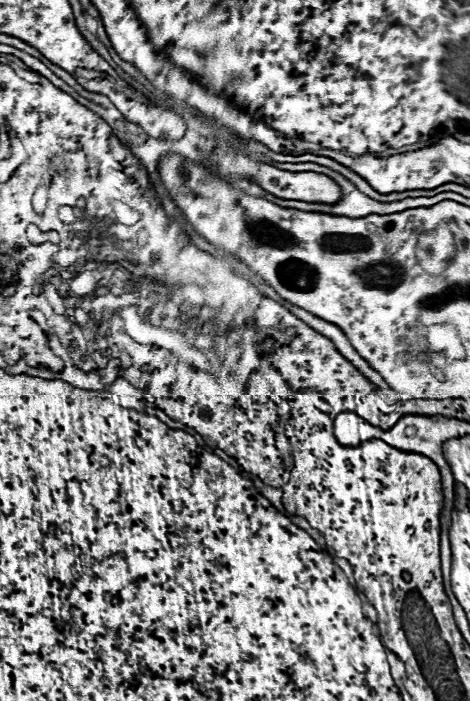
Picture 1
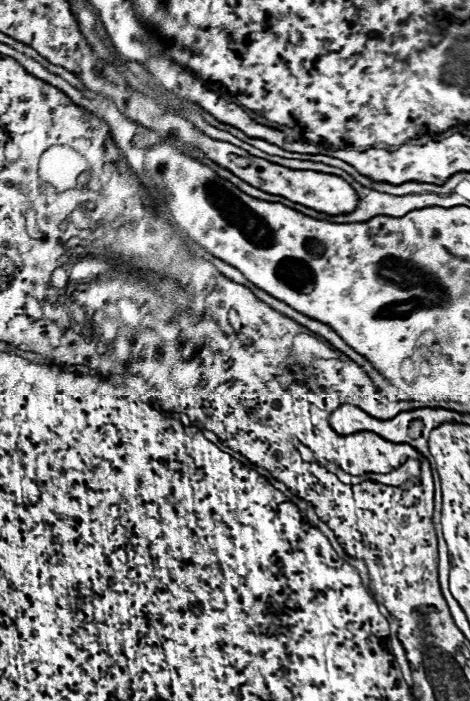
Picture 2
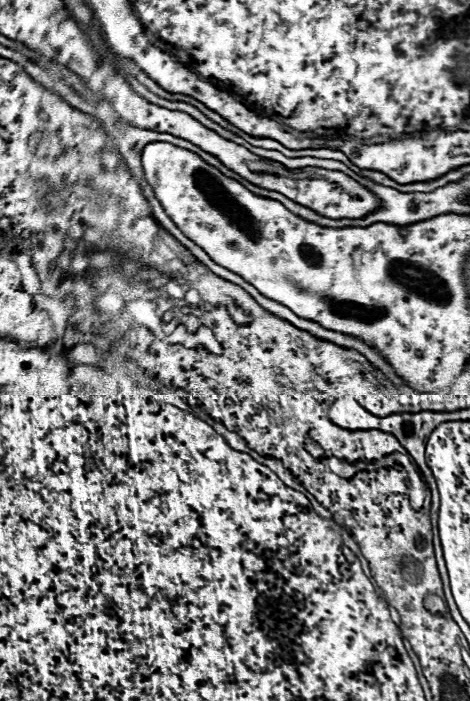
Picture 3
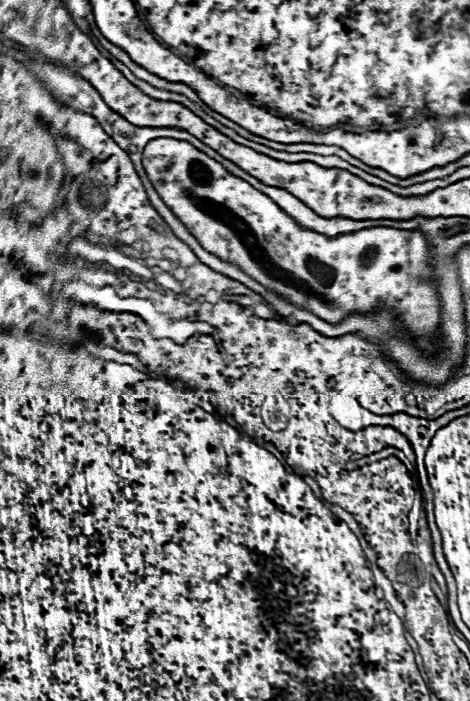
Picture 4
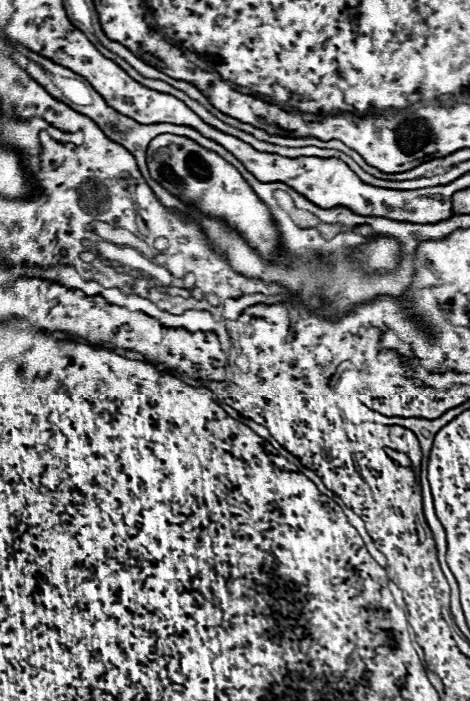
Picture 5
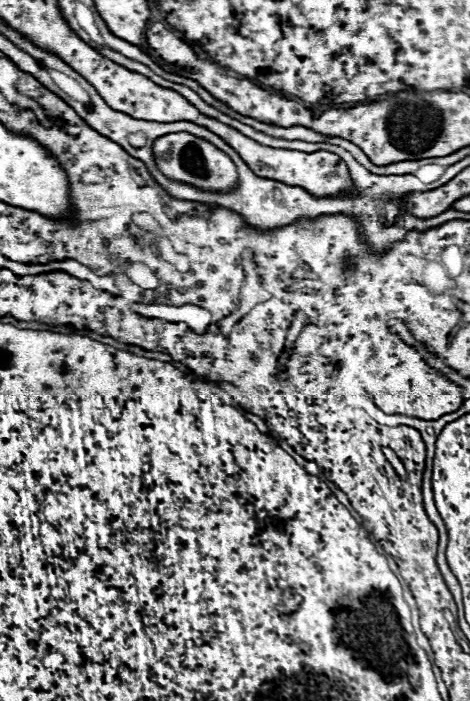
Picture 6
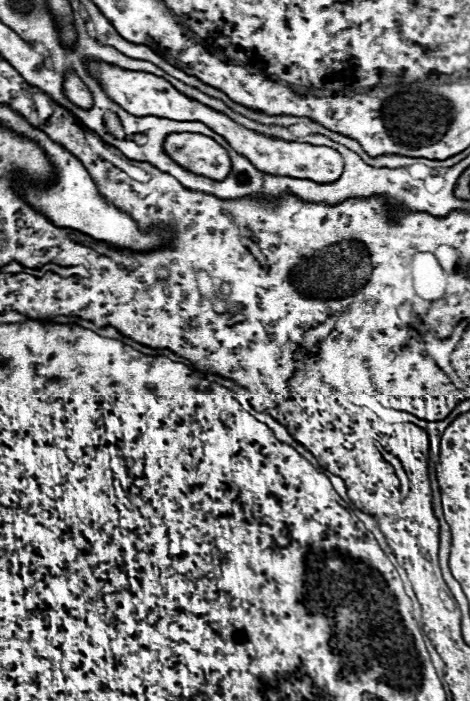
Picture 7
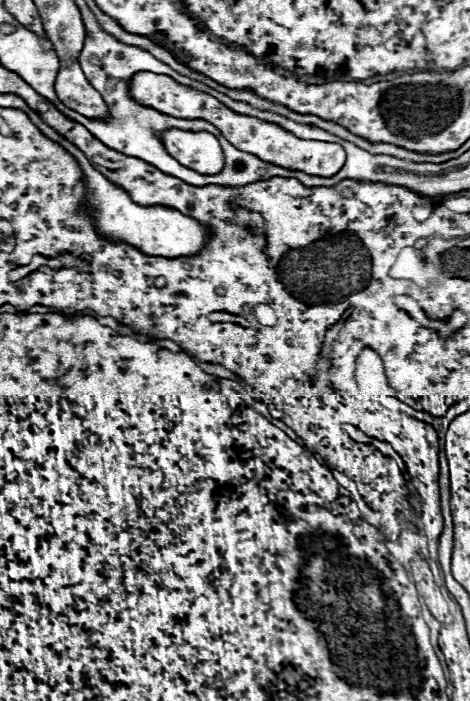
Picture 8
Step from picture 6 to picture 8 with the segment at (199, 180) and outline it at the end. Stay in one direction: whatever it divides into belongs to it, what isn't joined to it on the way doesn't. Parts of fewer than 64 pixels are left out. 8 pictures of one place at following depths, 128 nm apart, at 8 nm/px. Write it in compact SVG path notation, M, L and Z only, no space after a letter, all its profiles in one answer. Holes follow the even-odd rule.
M170 128L162 134L162 144L174 160L200 174L218 174L224 168L220 142L210 132Z

